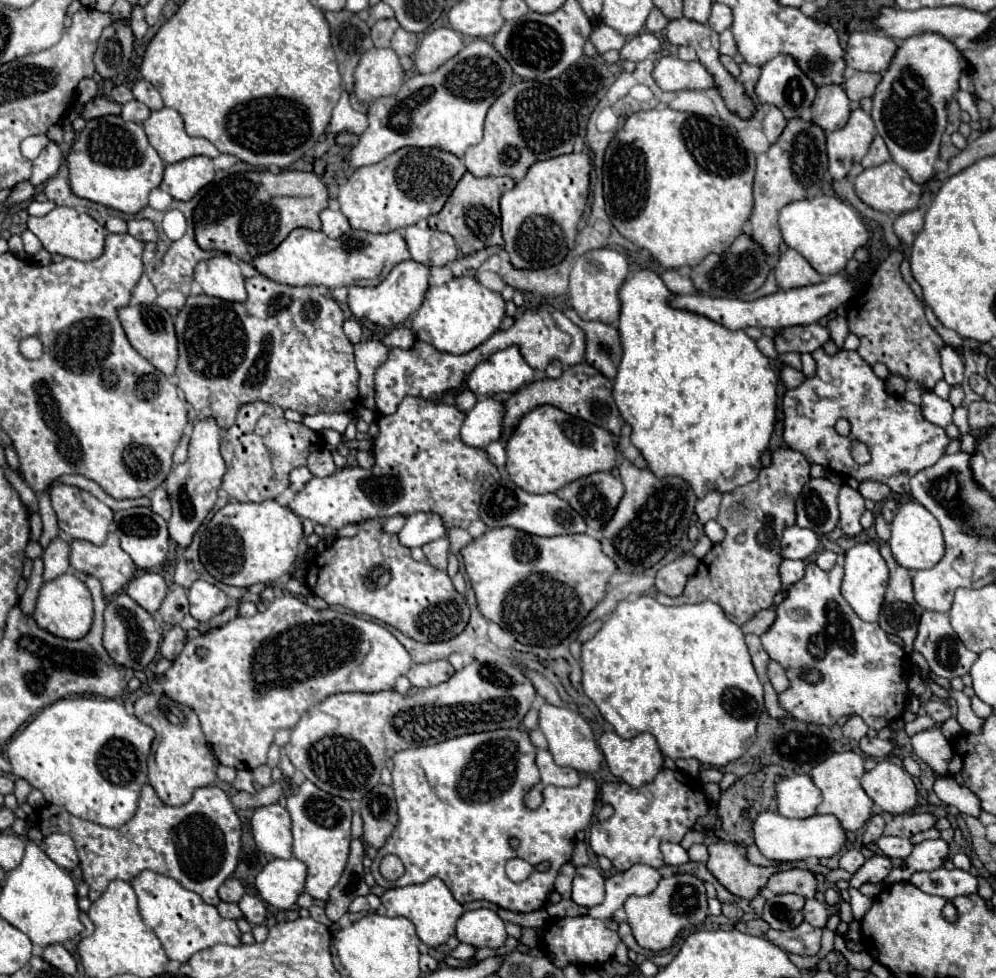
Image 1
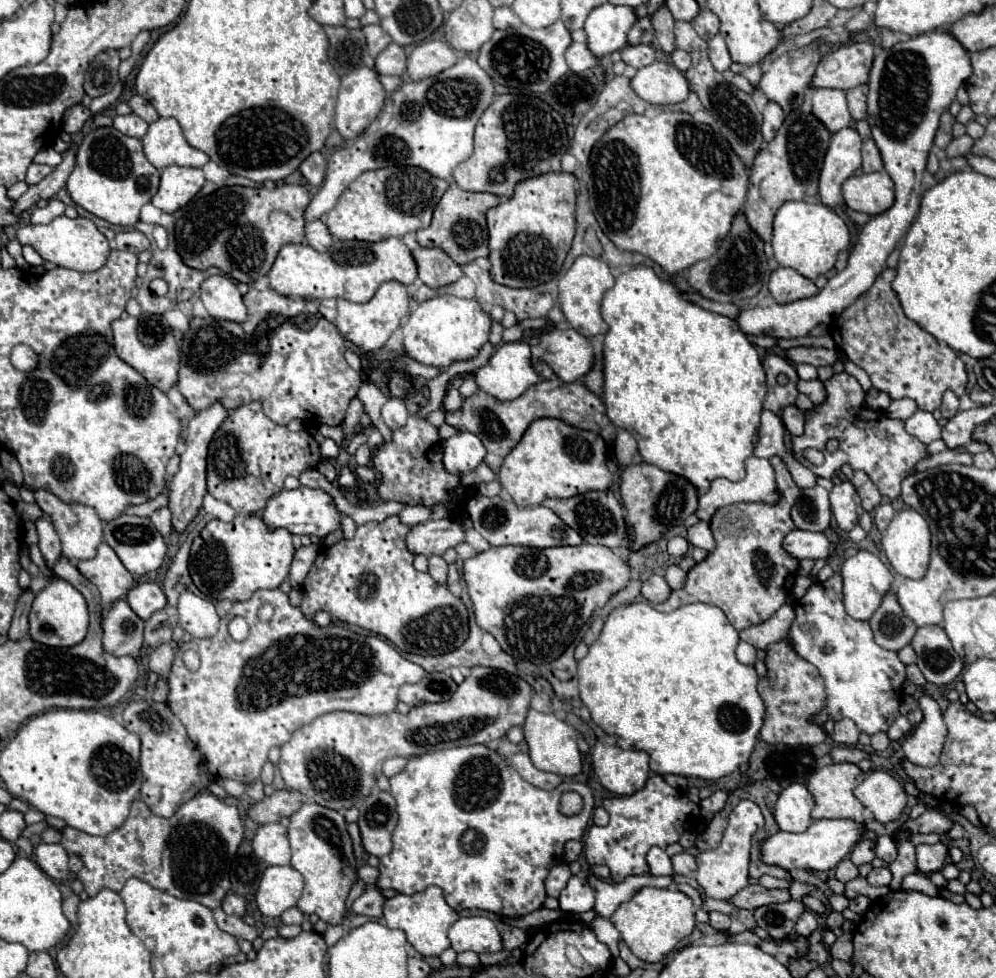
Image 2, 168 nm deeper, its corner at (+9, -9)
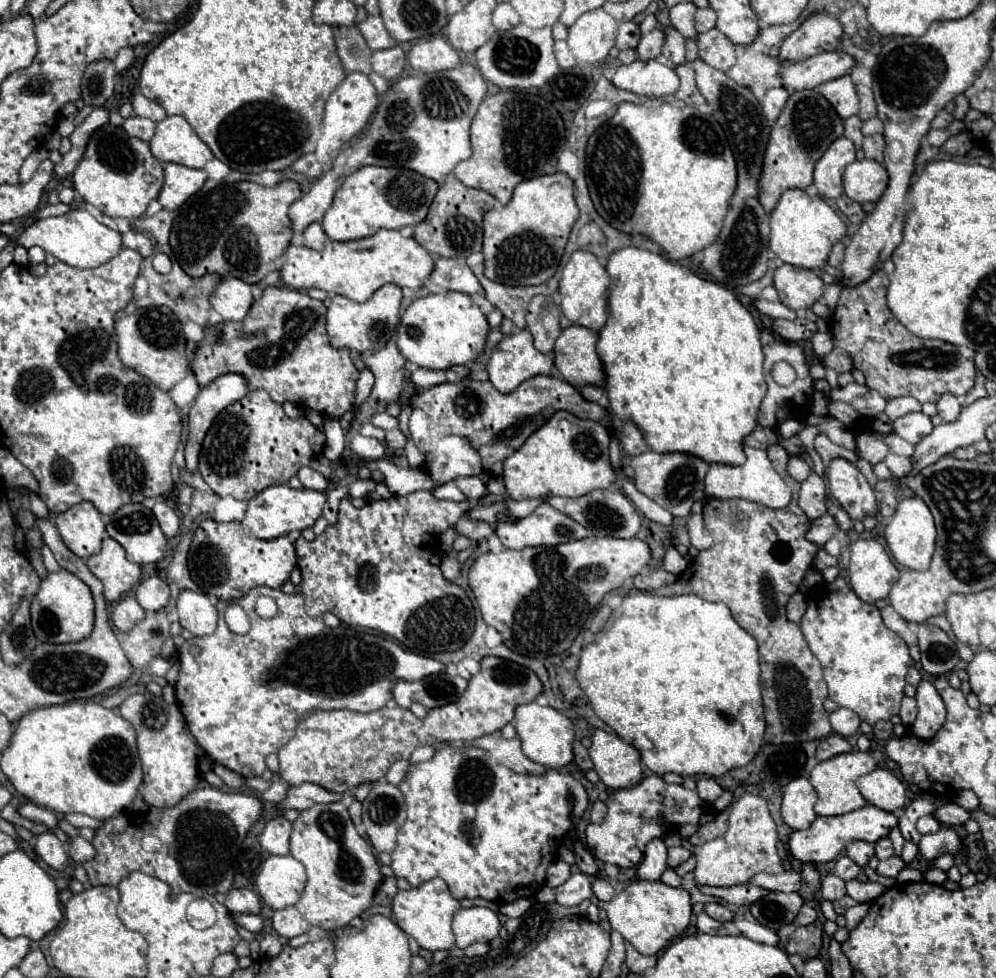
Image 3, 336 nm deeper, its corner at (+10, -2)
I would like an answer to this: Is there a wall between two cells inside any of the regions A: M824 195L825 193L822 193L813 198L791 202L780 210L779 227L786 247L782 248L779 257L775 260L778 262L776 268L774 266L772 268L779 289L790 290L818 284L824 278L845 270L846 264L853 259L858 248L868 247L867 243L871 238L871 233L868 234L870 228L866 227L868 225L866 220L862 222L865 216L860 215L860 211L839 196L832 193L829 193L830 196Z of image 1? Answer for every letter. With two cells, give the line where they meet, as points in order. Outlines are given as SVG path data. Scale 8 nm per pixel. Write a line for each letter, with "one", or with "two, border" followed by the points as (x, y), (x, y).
A: two, border (786, 247), (795, 249), (824, 277)

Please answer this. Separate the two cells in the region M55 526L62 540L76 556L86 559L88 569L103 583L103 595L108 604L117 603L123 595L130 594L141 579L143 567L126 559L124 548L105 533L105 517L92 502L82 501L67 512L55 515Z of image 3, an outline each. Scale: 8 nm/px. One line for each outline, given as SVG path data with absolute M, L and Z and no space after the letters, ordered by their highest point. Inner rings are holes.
M92 502L74 504L67 512L55 515L54 523L65 546L76 556L88 559L100 551L106 520Z
M107 534L103 536L100 551L88 557L86 564L90 572L103 583L103 595L110 605L117 603L117 600L123 597L123 595L130 594L143 575L143 572L140 573L143 567L127 560L124 548Z

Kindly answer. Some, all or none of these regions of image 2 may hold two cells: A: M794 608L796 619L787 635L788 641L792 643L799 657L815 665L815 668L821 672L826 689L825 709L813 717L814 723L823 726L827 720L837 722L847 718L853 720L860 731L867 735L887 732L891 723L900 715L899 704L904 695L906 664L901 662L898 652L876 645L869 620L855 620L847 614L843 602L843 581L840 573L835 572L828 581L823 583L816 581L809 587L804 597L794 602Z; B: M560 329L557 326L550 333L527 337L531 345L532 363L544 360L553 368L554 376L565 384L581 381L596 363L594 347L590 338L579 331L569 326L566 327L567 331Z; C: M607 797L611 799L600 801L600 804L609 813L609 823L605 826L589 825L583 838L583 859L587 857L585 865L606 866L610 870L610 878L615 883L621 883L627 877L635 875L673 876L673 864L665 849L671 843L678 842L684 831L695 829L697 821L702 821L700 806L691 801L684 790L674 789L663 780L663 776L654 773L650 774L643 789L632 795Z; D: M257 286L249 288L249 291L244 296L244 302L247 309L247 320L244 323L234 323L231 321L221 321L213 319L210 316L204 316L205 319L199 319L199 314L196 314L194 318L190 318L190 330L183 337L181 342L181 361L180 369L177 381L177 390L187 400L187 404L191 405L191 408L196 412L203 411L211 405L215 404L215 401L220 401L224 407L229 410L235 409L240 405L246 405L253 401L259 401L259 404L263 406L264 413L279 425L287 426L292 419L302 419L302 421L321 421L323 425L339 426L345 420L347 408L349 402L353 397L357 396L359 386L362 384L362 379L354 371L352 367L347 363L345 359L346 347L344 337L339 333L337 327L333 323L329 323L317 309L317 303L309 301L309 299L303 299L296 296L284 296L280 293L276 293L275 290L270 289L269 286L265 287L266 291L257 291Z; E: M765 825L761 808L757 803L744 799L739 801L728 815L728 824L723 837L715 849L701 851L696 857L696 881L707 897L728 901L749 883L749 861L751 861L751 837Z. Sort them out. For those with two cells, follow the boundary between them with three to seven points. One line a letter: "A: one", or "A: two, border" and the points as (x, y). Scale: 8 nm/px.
A: one
B: one
C: two, border (664, 849), (653, 845), (646, 852), (645, 859), (648, 873)
D: one
E: one

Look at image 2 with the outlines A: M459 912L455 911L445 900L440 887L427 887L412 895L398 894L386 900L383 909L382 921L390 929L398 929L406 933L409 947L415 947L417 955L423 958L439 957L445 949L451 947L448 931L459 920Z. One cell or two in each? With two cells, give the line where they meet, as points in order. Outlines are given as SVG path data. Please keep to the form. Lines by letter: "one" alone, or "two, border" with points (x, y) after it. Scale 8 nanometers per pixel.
A: one

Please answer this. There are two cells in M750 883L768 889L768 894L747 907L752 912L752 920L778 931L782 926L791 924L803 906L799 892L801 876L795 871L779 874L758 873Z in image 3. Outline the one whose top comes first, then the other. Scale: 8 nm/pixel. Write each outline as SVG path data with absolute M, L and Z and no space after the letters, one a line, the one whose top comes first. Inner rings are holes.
M784 870L779 874L758 873L750 880L750 883L773 892L797 893L801 887L801 876L795 871Z
M768 891L766 896L747 907L752 912L752 920L760 922L768 928L778 931L782 926L791 924L803 906L803 899L796 892Z

